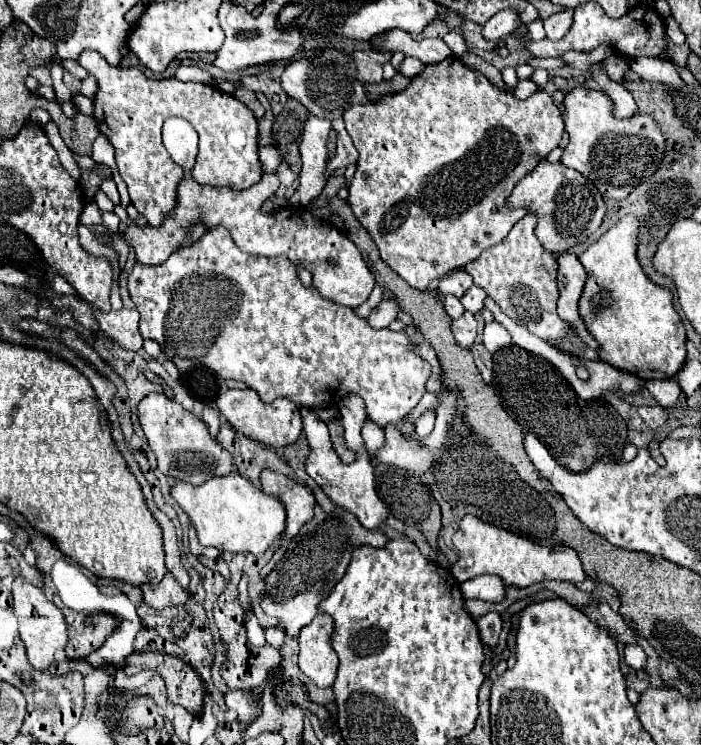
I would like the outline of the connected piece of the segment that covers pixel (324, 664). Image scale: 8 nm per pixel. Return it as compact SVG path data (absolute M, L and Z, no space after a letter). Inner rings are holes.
M318 613L300 635L300 669L318 687L332 687L338 673L338 655L332 651L330 637L334 631L334 619L326 613Z

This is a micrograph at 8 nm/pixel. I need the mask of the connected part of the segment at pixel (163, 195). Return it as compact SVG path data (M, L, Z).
M96 51L82 53L84 67L98 81L94 97L94 117L98 129L116 149L118 173L128 185L130 201L148 225L162 225L166 211L174 207L176 185L184 169L174 163L162 143L162 123L166 117L184 117L200 135L200 149L192 167L192 177L202 185L230 185L246 189L260 181L262 165L258 161L258 125L252 111L236 97L220 93L202 83L182 83L170 79L150 79L140 69L112 67Z

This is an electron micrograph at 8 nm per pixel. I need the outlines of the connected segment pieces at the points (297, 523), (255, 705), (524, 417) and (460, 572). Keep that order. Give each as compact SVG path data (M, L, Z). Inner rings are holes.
M264 469L260 475L262 491L272 493L282 499L286 507L286 537L296 537L300 527L314 517L314 493L304 483L298 483L282 473L274 473L272 469Z
M240 689L240 691L228 691L226 693L226 707L236 713L236 719L252 725L258 719L258 713L262 711L262 703L256 699L252 689Z
M518 345L504 347L492 355L494 379L492 385L500 395L506 411L522 425L526 433L534 433L560 461L560 465L582 471L588 469L596 459L618 461L626 447L626 423L614 405L606 401L582 401L570 383L536 353L526 353Z
M474 515L462 517L452 541L454 541L454 547L460 551L458 563L452 567L452 575L456 577L458 583L464 583L466 579L472 579L484 573L498 575L504 579L506 585L516 585L516 587L528 587L544 579L558 579L558 581L570 581L570 583L582 583L586 579L578 553L574 549L562 547L560 551L554 551L554 549L536 545L506 529L484 523L482 519Z

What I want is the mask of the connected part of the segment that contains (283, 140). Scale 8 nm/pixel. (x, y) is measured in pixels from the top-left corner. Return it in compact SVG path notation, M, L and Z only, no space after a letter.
M288 99L282 113L276 117L272 127L272 141L274 147L282 153L282 161L290 165L294 173L300 171L300 155L298 155L298 141L302 135L302 123L308 117L306 107L300 101Z

